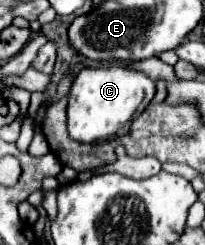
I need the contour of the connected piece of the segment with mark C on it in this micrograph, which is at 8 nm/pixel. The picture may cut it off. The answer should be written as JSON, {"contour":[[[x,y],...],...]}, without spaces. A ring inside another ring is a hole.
{"contour":[[[108,64],[82,70],[70,90],[66,106],[68,134],[82,144],[98,144],[118,134],[132,118],[138,117],[156,94],[156,83],[142,72],[128,70],[124,64]]]}

